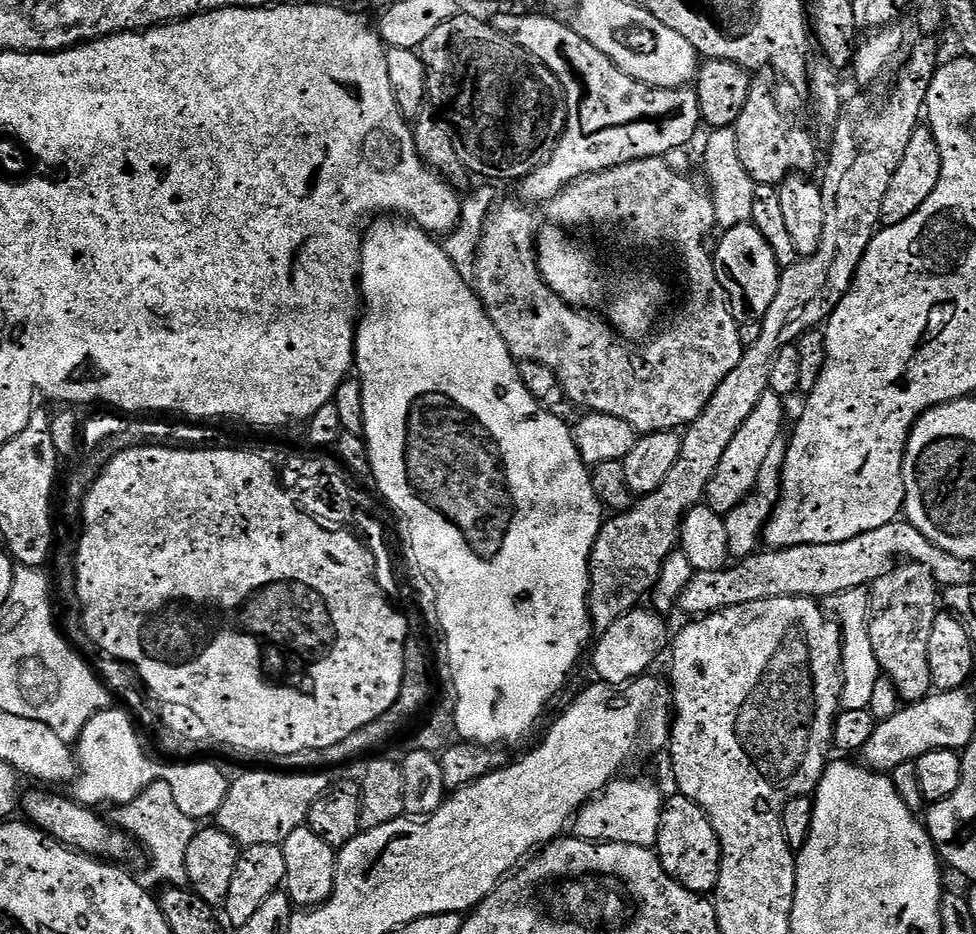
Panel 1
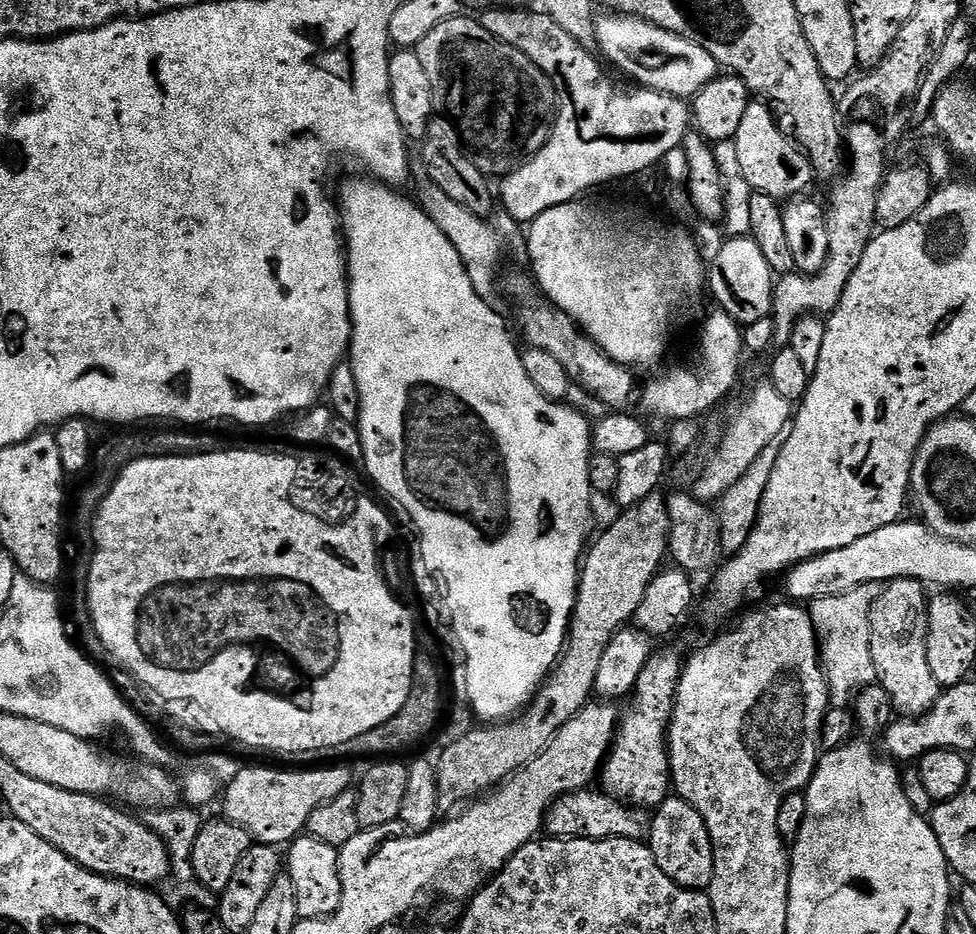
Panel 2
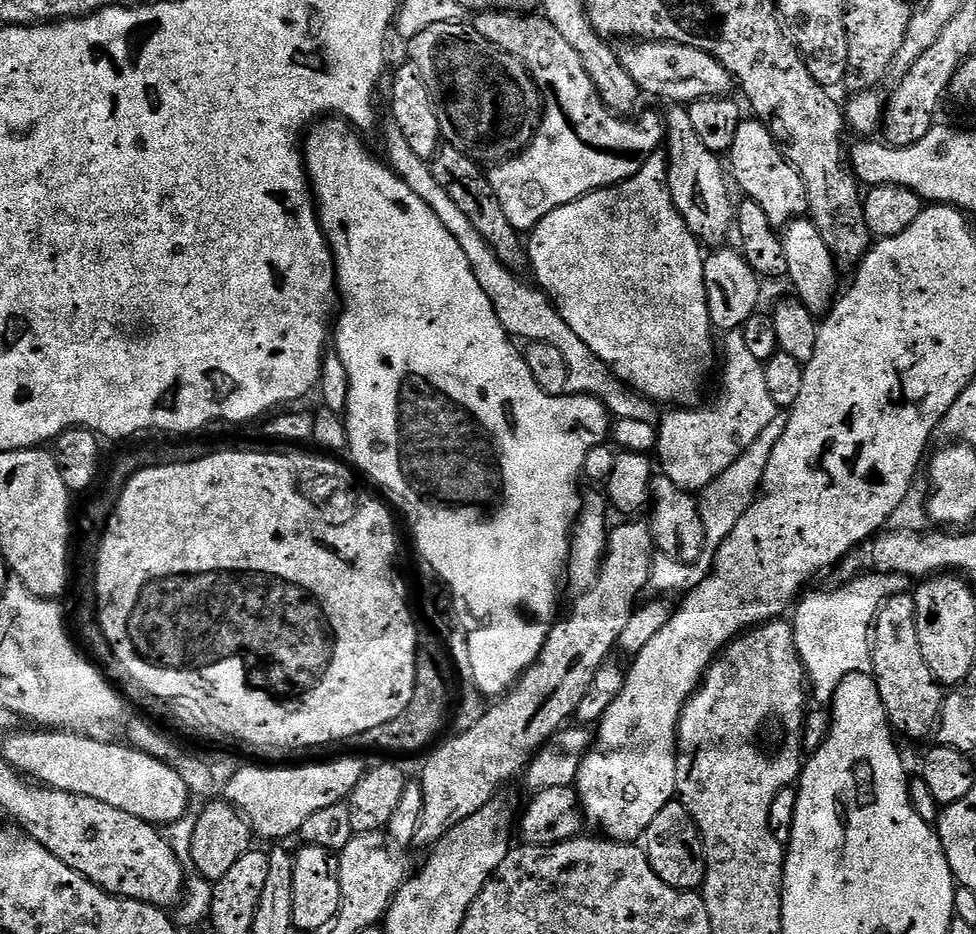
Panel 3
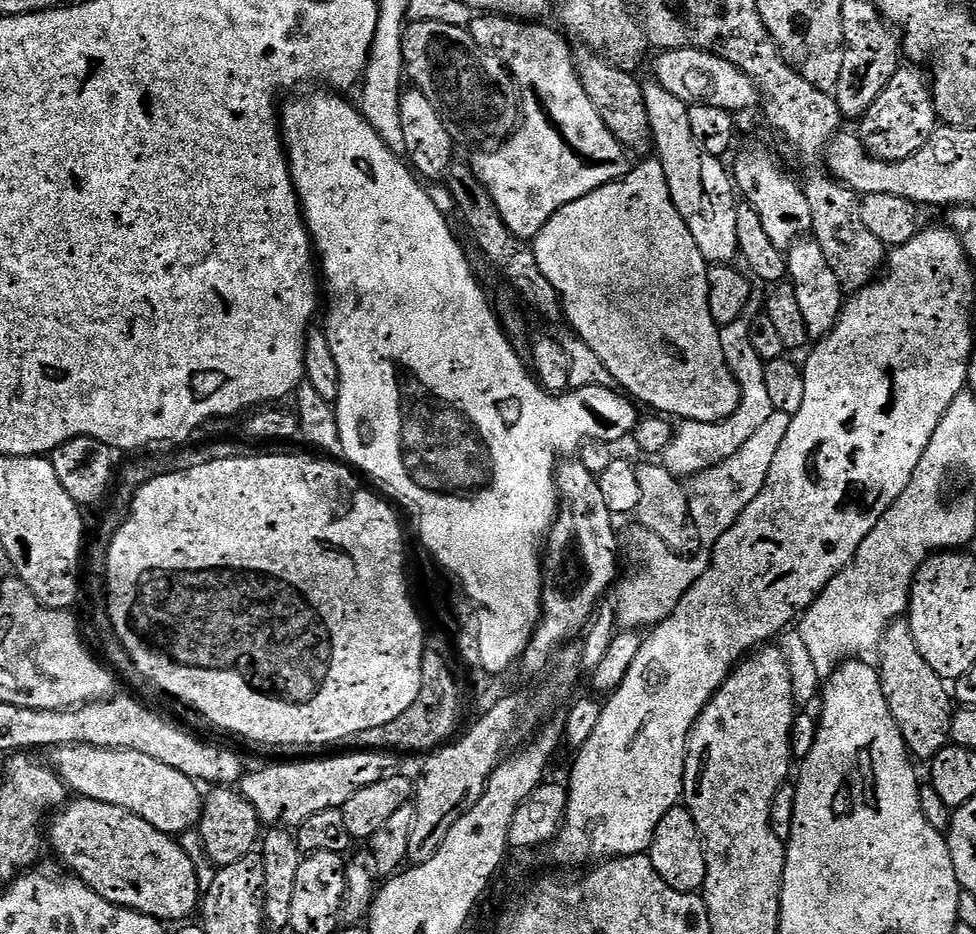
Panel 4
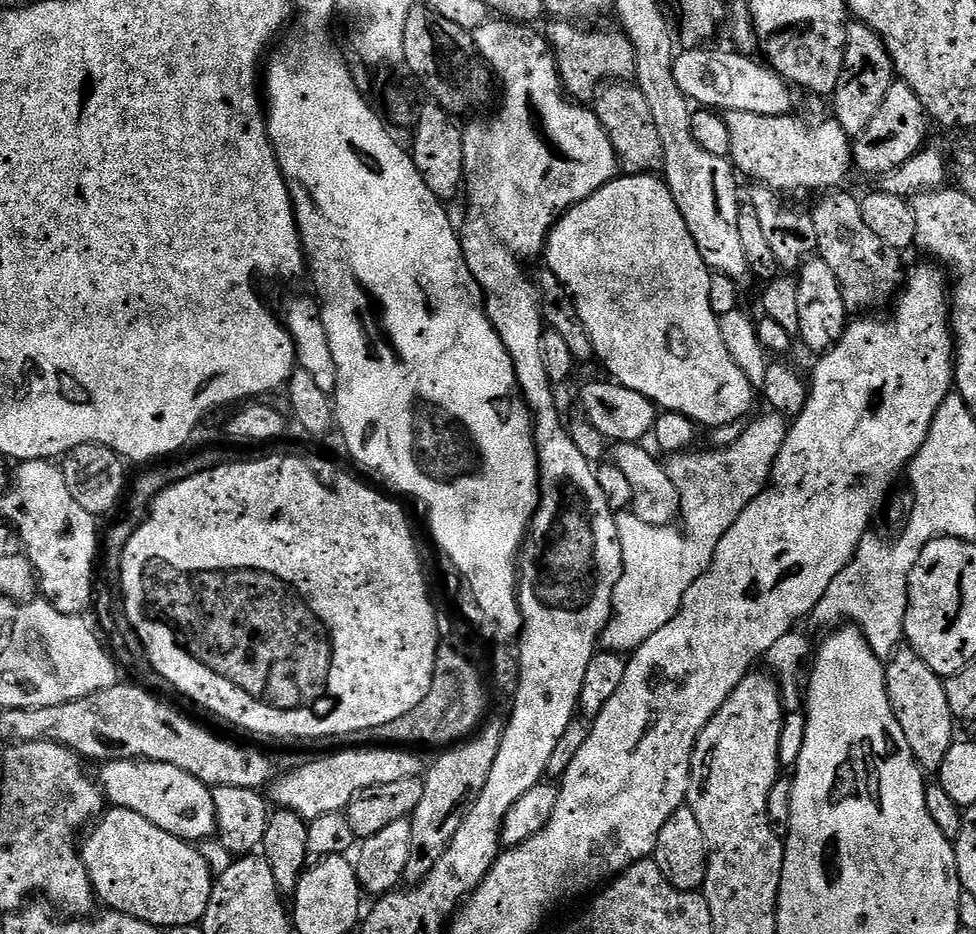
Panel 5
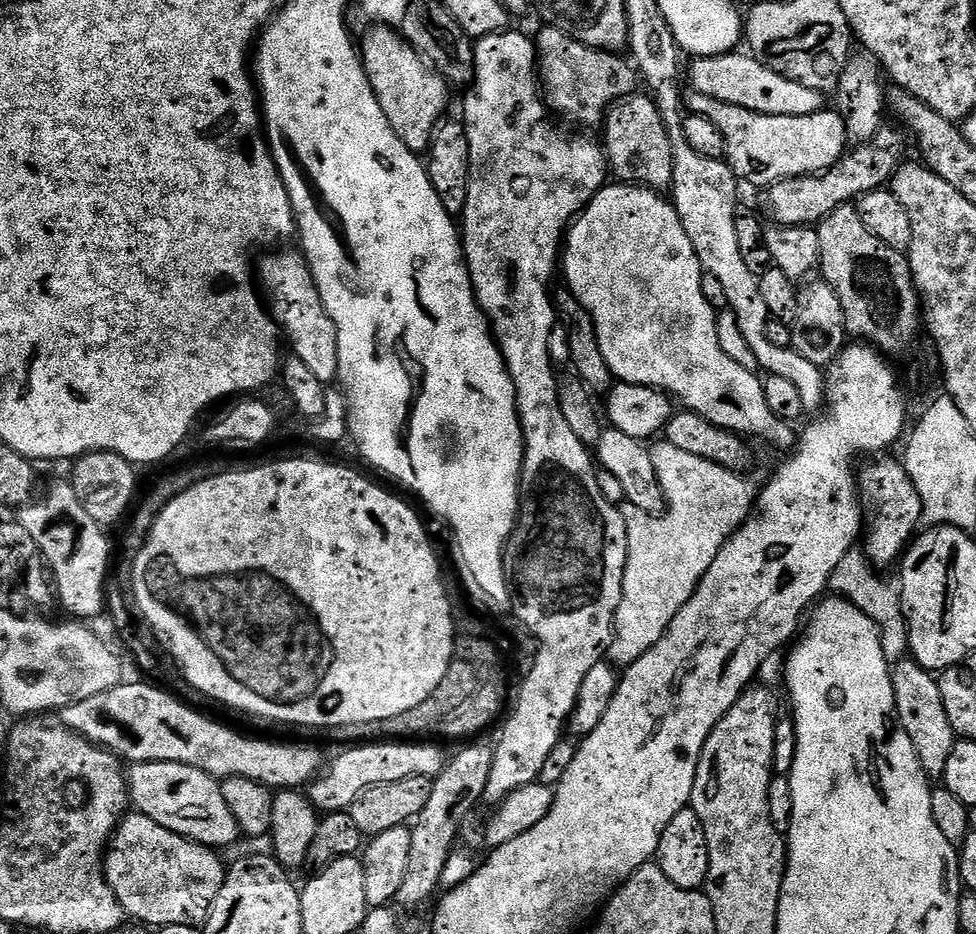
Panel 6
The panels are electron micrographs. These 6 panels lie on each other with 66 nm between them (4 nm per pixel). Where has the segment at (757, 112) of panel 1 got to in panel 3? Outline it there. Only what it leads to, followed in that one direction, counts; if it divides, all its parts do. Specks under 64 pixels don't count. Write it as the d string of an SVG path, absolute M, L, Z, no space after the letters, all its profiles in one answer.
M759 118L751 119L741 119L738 134L734 134L734 146L727 153L726 164L735 187L737 184L747 199L758 202L758 206L766 210L766 218L770 218L773 226L783 230L809 215L806 182L802 182L798 170L794 170L792 163L780 153L768 125Z

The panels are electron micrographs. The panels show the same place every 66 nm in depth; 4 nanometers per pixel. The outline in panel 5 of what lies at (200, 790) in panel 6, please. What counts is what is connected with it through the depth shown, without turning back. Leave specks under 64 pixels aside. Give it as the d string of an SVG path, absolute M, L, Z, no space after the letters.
M110 760L101 763L99 768L98 783L109 805L134 810L134 814L142 814L142 818L180 840L200 842L196 840L216 836L212 788L194 778L194 774L153 760Z

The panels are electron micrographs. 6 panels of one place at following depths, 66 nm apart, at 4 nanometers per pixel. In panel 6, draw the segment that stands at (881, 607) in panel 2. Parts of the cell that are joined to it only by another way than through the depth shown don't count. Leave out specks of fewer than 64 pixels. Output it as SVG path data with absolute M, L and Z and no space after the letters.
M905 658L895 661L892 685L898 718L906 734L910 734L910 742L914 742L922 770L929 778L943 777L946 762L950 762L950 754L954 751L958 737L954 726L950 726L950 718L946 718L946 705L942 702L939 679L915 660Z

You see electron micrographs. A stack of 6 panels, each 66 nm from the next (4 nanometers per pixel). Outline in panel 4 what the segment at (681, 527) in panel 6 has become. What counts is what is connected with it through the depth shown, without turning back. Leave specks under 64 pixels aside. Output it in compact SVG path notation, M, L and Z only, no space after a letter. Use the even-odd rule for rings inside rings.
M774 412L733 457L697 473L687 481L690 520L695 531L696 528L700 531L700 540L705 544L705 549L711 550L718 538L722 538L722 534L726 534L734 522L738 522L742 510L746 510L746 506L758 498L766 482L766 474L770 474L770 465L774 463L774 454L778 454L778 446L782 446L782 438L786 438L791 421L791 416ZM637 527L632 536L636 556L640 559L641 572L633 574L629 580L621 579L620 601L614 604L617 625L624 630L648 630L662 623L678 606L680 599L694 586L700 577L701 569L692 568L688 560L683 560L679 551L670 549L662 538L650 534L645 528ZM624 580L624 581L623 581Z

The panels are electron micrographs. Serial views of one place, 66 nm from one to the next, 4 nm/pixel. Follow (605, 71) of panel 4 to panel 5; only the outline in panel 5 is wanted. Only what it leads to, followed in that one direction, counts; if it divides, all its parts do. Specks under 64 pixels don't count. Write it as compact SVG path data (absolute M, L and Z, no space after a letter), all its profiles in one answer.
M612 82L601 87L594 100L594 111L616 151L616 163L629 176L663 173L662 134L650 115L650 105L642 90L632 82Z

